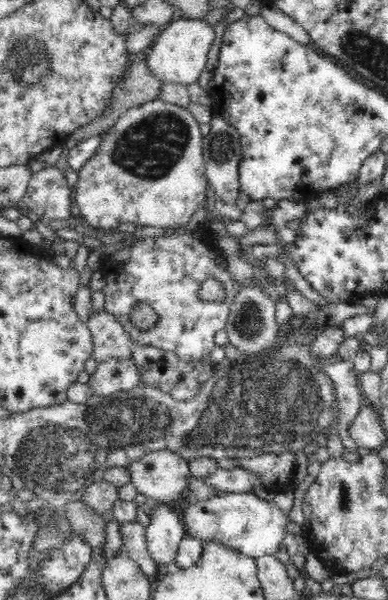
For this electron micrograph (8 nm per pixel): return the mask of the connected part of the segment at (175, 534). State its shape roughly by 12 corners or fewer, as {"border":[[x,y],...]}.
{"border":[[157,504],[145,526],[149,554],[169,572],[186,529],[180,510]]}

